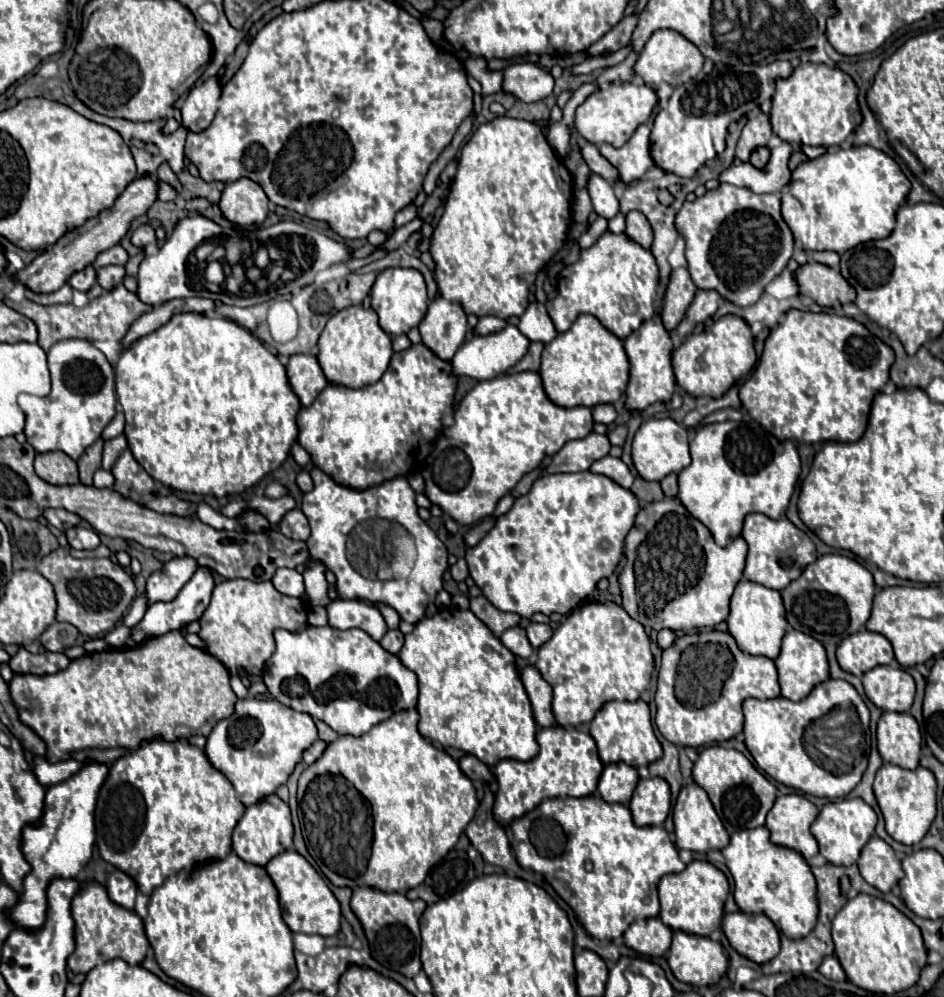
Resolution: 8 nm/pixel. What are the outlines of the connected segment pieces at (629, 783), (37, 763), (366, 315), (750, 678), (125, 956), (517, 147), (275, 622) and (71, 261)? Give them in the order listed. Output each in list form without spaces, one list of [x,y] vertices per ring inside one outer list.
[[[616,762],[616,764],[604,766],[604,772],[598,784],[598,792],[606,802],[618,802],[626,806],[632,798],[636,784],[638,784],[636,768],[624,762]]]
[[[36,756],[34,762],[32,762],[32,772],[44,788],[48,788],[54,782],[62,782],[62,780],[70,778],[72,774],[76,774],[81,768],[82,763],[72,760],[72,758],[60,760],[60,762],[48,762],[46,756]]]
[[[348,306],[336,312],[324,326],[318,340],[318,362],[332,384],[342,384],[348,388],[364,388],[376,384],[390,364],[394,354],[390,336],[380,328],[378,314],[372,308]]]
[[[700,630],[696,634],[686,634],[678,638],[670,648],[662,654],[662,668],[658,674],[658,690],[656,690],[656,726],[660,734],[676,746],[692,746],[700,748],[704,744],[724,742],[742,732],[742,712],[740,704],[746,698],[778,698],[778,674],[774,660],[764,656],[752,656],[738,648],[736,640],[730,632],[720,630]]]
[[[92,880],[84,882],[76,896],[72,898],[72,918],[74,918],[74,936],[76,936],[76,950],[68,958],[68,968],[74,974],[90,972],[94,966],[112,960],[122,958],[128,964],[140,964],[148,950],[148,940],[144,934],[142,918],[134,910],[126,910],[112,902],[108,898],[106,888]]]
[[[500,116],[494,118],[492,122],[486,122],[482,126],[478,126],[478,130],[472,134],[470,142],[462,148],[460,160],[458,160],[458,172],[450,184],[450,194],[444,202],[444,214],[438,222],[438,226],[434,228],[434,238],[432,238],[432,248],[430,254],[436,262],[436,282],[442,290],[442,294],[458,304],[462,304],[462,308],[466,312],[472,312],[476,316],[498,316],[498,318],[510,318],[510,316],[522,316],[526,306],[528,306],[528,296],[530,294],[530,286],[536,280],[538,270],[542,268],[544,262],[548,262],[562,246],[564,246],[564,238],[566,238],[566,230],[572,222],[572,214],[570,214],[570,200],[566,200],[566,188],[572,188],[572,176],[566,170],[564,162],[554,154],[554,150],[550,148],[544,130],[540,126],[536,126],[534,122],[528,120],[514,120],[508,116]]]
[[[226,580],[218,584],[212,592],[212,600],[198,620],[202,630],[200,636],[208,644],[208,652],[216,656],[232,674],[240,668],[252,674],[262,674],[266,660],[274,654],[272,632],[284,628],[290,632],[300,632],[308,626],[306,622],[308,604],[300,598],[280,594],[272,582],[250,582],[250,580]]]
[[[150,176],[134,180],[116,198],[116,202],[110,208],[102,210],[96,218],[90,218],[84,226],[74,228],[68,234],[64,234],[54,246],[48,246],[24,270],[20,270],[16,274],[18,282],[22,282],[26,288],[30,288],[34,292],[54,292],[54,290],[58,290],[74,272],[80,272],[88,264],[92,264],[100,252],[116,246],[126,236],[126,232],[130,228],[130,222],[134,218],[142,216],[142,214],[146,214],[146,210],[152,206],[154,200],[156,200],[156,180],[150,178]]]

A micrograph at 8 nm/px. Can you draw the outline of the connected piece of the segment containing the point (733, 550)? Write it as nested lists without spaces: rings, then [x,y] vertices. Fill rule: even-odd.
[[[678,498],[646,504],[626,536],[626,566],[618,578],[624,610],[654,630],[690,630],[716,626],[728,618],[730,596],[742,578],[748,546],[742,536],[726,548],[718,546],[710,530],[682,506]]]

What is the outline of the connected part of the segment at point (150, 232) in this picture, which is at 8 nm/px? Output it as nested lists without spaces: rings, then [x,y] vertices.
[[[142,224],[142,226],[138,226],[138,228],[132,232],[130,242],[132,242],[134,246],[138,246],[138,248],[144,248],[144,246],[148,246],[154,238],[156,238],[156,236],[154,236],[154,228],[148,226],[148,224]]]

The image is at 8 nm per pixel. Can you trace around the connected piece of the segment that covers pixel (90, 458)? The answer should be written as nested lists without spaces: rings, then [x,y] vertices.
[[[98,438],[80,458],[78,458],[78,470],[80,470],[80,482],[84,486],[92,486],[92,476],[100,468],[102,460],[102,444],[104,440]]]

